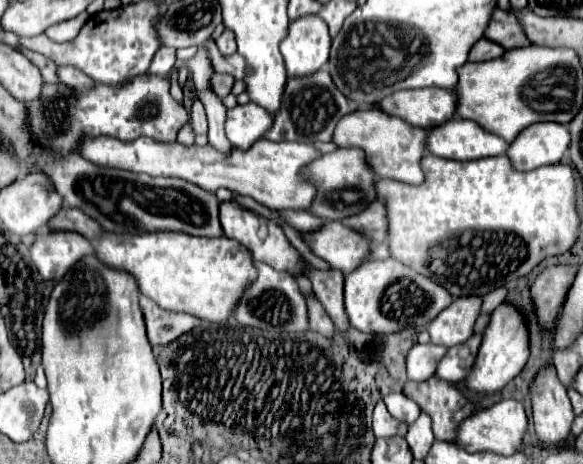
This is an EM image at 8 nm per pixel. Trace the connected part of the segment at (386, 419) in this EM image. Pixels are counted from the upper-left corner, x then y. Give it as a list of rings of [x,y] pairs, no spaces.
[[[378,401],[378,403],[376,403],[376,409],[374,409],[372,429],[374,429],[374,435],[376,435],[376,437],[392,437],[392,435],[406,435],[408,425],[396,421],[396,419],[388,413],[384,401]]]

